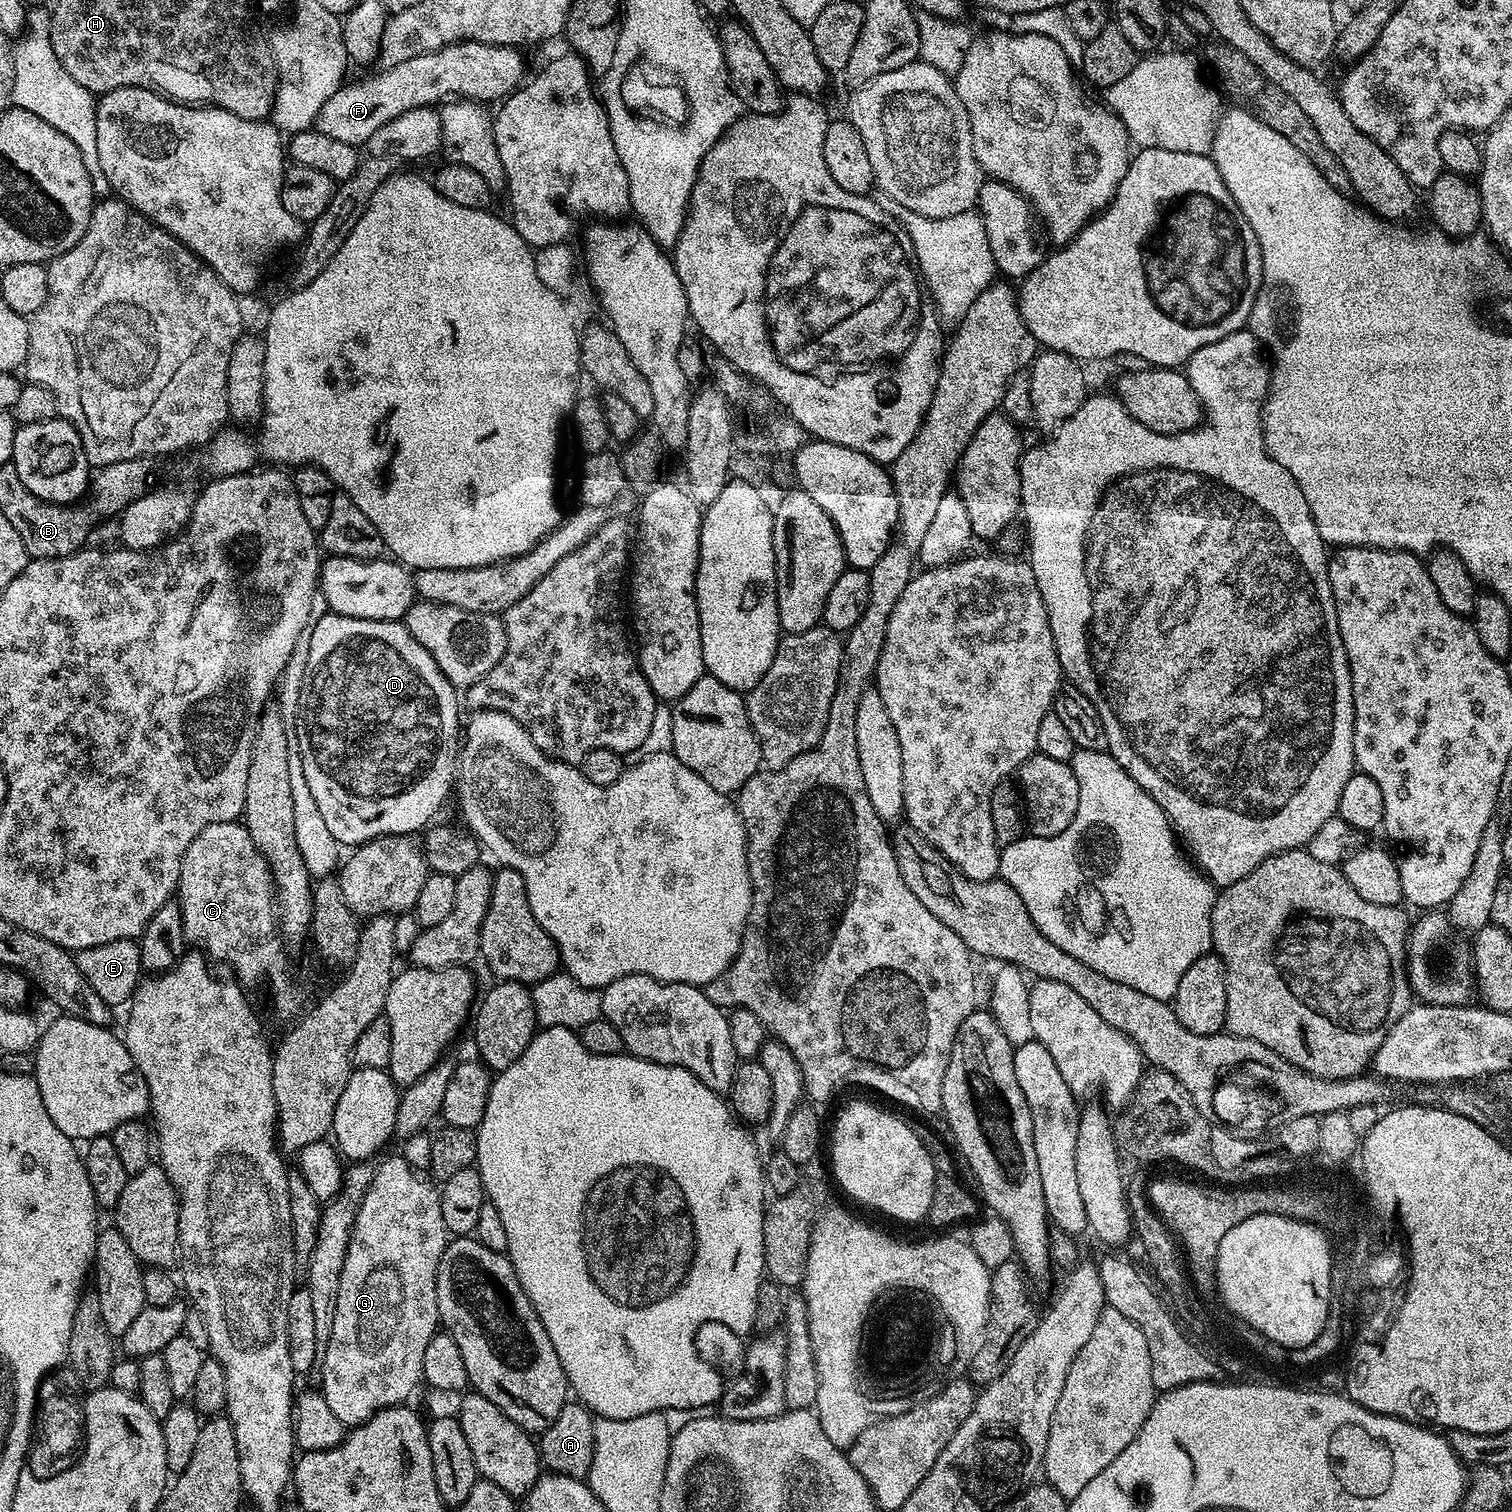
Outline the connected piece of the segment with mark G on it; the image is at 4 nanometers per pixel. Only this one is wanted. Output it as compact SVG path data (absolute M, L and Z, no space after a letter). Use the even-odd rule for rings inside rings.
M403 1155L388 1156L375 1165L370 1186L356 1211L346 1266L342 1266L342 1282L338 1282L334 1326L330 1330L330 1342L322 1349L322 1391L326 1406L346 1426L364 1424L384 1408L403 1405L407 1401L404 1399L416 1387L421 1387L426 1345L441 1327L436 1275L450 1234L446 1222L442 1222L439 1191L431 1179L424 1179L428 1178L411 1168Z

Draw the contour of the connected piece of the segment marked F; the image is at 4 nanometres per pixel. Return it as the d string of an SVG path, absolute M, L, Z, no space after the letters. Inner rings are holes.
M462 40L459 44L451 44L439 48L437 52L427 52L418 58L406 58L406 62L398 62L398 66L377 71L377 76L364 80L361 84L345 83L318 110L315 131L330 134L337 142L350 142L357 146L367 145L370 134L376 133L386 122L394 122L398 114L406 114L406 110L439 106L453 98L489 102L503 101L521 87L520 75L524 72L524 60L520 57L521 49L506 44L483 44L477 40Z

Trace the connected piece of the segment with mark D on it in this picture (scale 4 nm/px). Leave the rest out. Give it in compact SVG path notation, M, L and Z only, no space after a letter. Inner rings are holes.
M329 611L327 615L328 616L322 617L320 621L317 619L315 623L311 625L310 631L306 636L306 644L308 640L308 657L304 660L304 681L300 684L300 709L296 712L296 728L294 724L294 747L300 752L300 757L302 758L302 770L306 774L306 786L310 786L310 794L314 794L314 803L318 805L318 814L322 814L322 818L326 821L326 826L329 828L330 834L334 834L334 838L341 846L348 846L348 844L352 844L351 846L359 846L379 836L406 836L409 834L416 834L419 828L421 828L421 830L427 829L429 825L433 823L432 815L443 806L444 799L446 799L447 796L449 799L450 793L454 788L456 761L458 759L458 737L462 732L460 704L456 701L456 696L458 696L457 689L453 688L452 683L446 678L446 674L442 674L442 670L438 670L438 662L435 658L433 658L421 644L414 642L410 630L406 630L406 626L403 622L399 620L355 620L349 616L339 616L337 612L334 611Z

